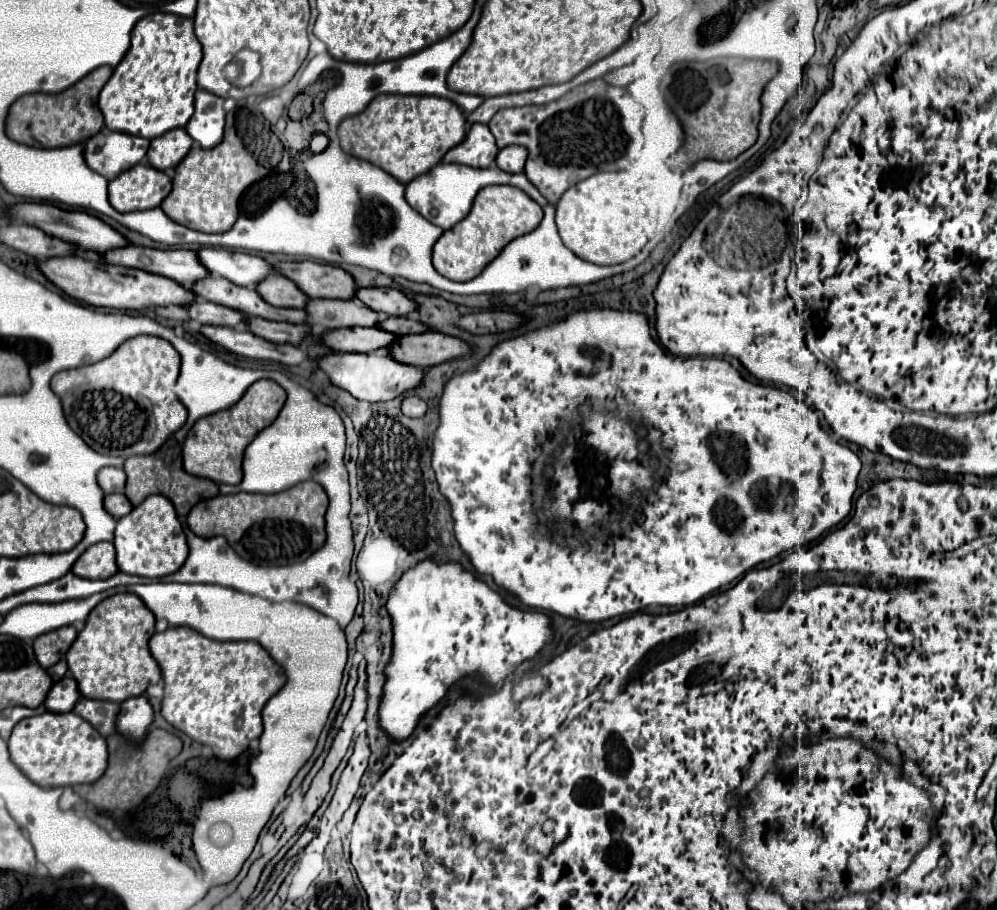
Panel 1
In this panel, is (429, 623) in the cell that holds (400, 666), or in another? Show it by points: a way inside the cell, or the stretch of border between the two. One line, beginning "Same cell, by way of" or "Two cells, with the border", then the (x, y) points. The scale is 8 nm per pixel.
Same cell, by way of (404, 666)

